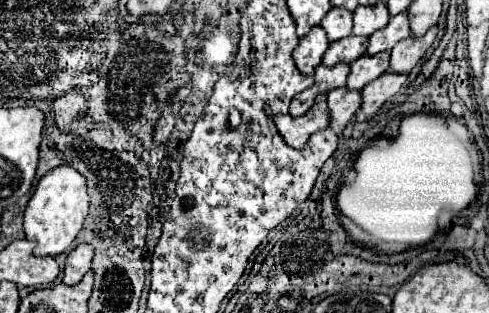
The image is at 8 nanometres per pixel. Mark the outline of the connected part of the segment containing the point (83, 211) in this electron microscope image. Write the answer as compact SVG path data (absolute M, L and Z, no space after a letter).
M69 165L51 169L37 183L35 193L29 199L25 215L23 215L25 237L29 241L37 243L33 253L37 257L45 257L45 255L55 257L55 255L67 251L71 247L71 243L75 241L77 233L81 231L81 225L83 225L87 213L89 213L89 193L87 193L85 177Z

